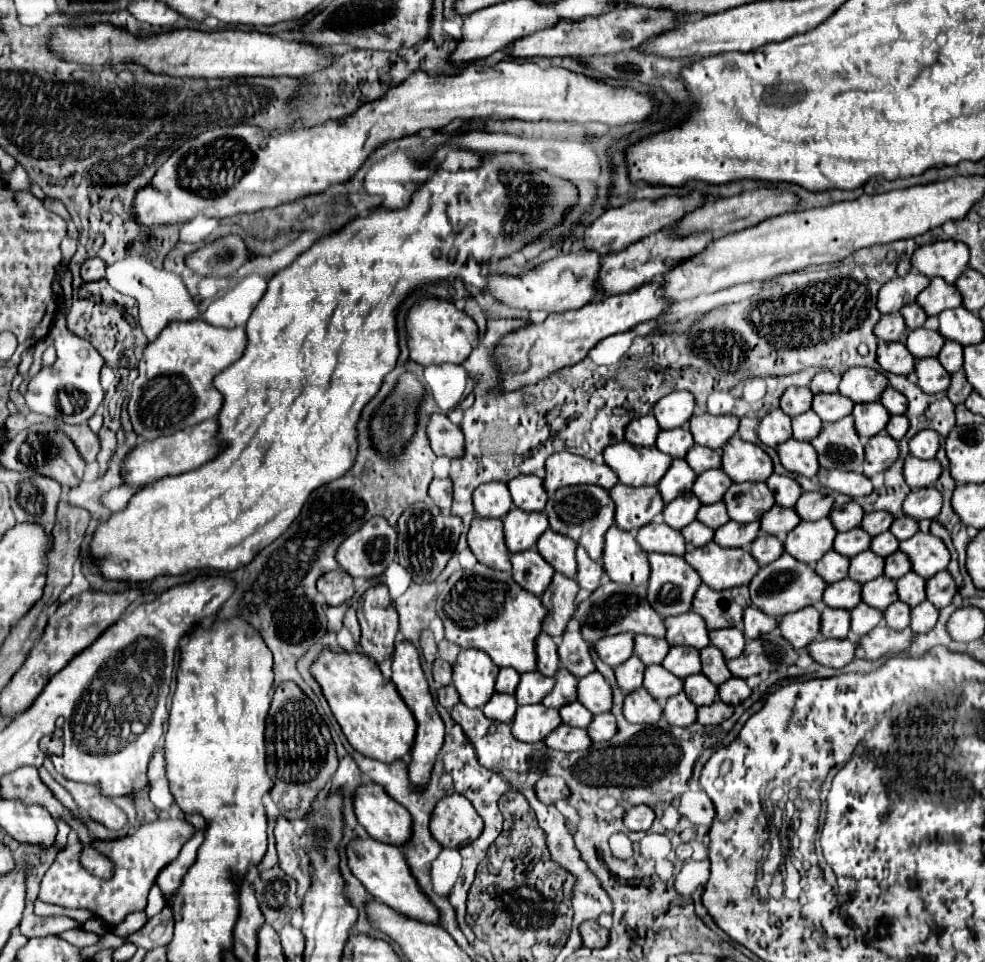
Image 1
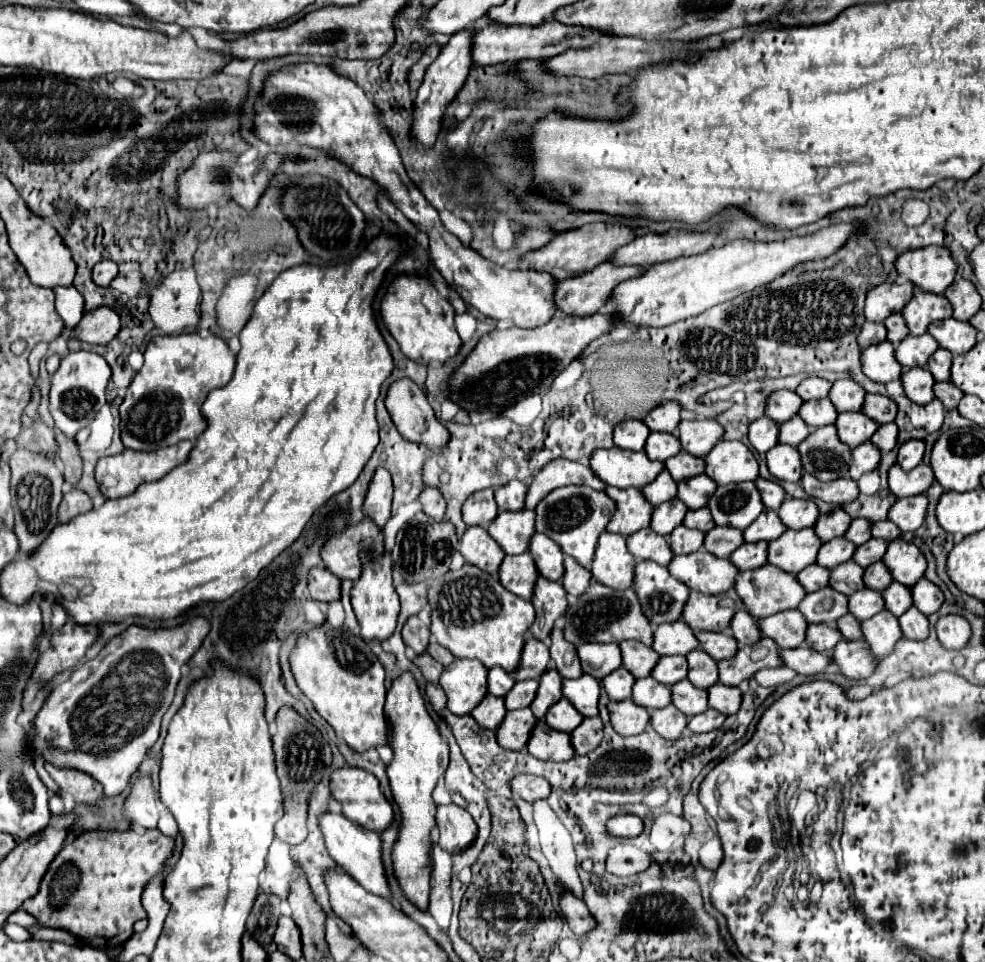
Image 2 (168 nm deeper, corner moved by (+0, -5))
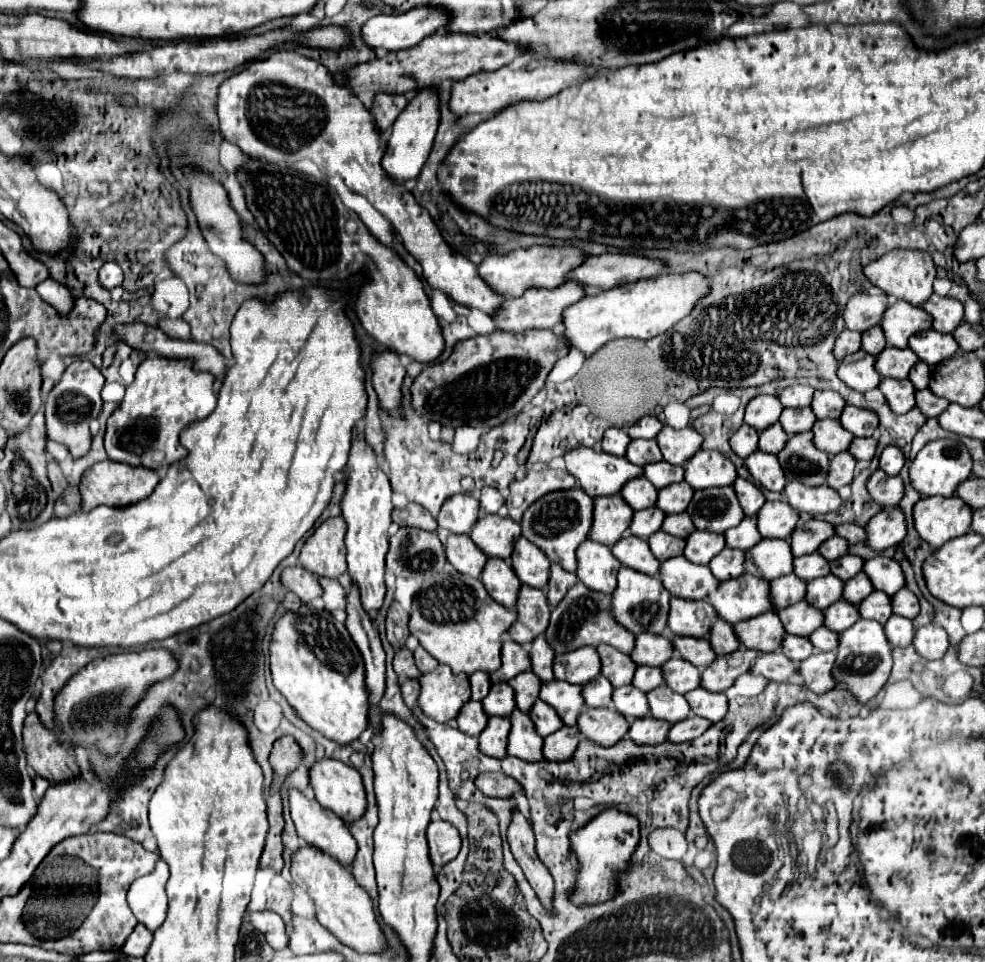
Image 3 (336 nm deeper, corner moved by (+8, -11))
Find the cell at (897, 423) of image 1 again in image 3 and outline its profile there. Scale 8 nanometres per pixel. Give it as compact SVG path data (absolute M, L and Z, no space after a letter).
M864 437L864 439L854 439L852 445L848 447L848 453L856 457L856 461L870 461L876 451L876 439L874 437Z

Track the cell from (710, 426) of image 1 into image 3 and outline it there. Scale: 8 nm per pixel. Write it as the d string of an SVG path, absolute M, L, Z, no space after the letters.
M664 427L658 433L656 441L664 455L664 461L672 465L684 465L702 445L700 433L694 431L692 427L684 427L684 429Z

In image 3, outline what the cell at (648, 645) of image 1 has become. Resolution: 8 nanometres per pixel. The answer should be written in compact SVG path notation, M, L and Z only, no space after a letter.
M598 645L596 651L600 655L600 665L602 665L600 673L610 681L610 685L614 689L632 683L636 663L632 659L628 659L628 655L612 649L610 645Z

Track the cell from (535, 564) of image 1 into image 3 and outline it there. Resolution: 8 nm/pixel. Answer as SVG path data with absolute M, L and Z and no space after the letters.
M488 559L484 565L484 571L480 575L488 595L504 605L506 609L512 609L516 599L518 599L518 589L520 589L520 581L516 577L516 573L512 571L510 563L504 559Z

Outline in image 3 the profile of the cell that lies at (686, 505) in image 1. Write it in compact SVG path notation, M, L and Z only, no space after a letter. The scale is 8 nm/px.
M656 507L642 509L642 511L634 513L630 531L632 531L632 535L636 535L640 539L648 539L652 533L656 533L662 527L662 521L664 521L664 511L656 509Z

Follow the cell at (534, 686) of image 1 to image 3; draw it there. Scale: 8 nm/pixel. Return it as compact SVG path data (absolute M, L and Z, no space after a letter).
M500 681L500 683L492 683L492 689L488 691L488 695L482 701L482 709L488 717L508 717L512 713L512 709L516 707L514 703L514 691L510 689L508 683Z

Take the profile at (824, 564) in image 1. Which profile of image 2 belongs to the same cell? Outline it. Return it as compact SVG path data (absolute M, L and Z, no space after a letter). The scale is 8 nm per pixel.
M814 563L814 565L808 565L804 571L800 571L796 577L802 583L802 587L808 593L812 593L812 591L828 587L828 575L830 575L828 567L820 567Z

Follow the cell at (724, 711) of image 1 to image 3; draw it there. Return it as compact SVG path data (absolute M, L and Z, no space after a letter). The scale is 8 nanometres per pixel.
M686 717L684 721L676 723L670 727L670 733L668 733L668 741L672 743L684 743L684 741L690 741L690 739L696 739L700 737L712 723L706 721L706 719L700 719L700 717Z

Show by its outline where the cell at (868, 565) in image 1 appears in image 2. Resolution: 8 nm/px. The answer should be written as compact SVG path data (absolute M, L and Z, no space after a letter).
M856 561L842 563L840 567L832 569L830 575L830 587L844 595L852 595L860 589L864 589L864 567L860 567Z

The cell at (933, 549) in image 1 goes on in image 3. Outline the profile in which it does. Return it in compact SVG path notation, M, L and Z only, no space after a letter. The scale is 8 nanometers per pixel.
M876 555L868 561L864 561L862 571L868 575L868 579L876 591L884 591L890 597L898 589L904 587L904 575L902 575L900 565L894 559L888 559L884 555Z

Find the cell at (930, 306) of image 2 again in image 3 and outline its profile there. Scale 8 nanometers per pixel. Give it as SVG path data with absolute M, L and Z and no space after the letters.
M894 301L880 321L886 343L890 347L908 347L908 337L932 327L932 319L924 313L922 307L908 305L906 301Z

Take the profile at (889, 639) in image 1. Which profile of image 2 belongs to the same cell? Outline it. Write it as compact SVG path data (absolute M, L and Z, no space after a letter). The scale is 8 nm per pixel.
M864 639L840 641L834 647L832 661L840 667L840 673L852 679L866 679L878 667L878 663L872 663L872 655L868 655L868 647L864 647Z

